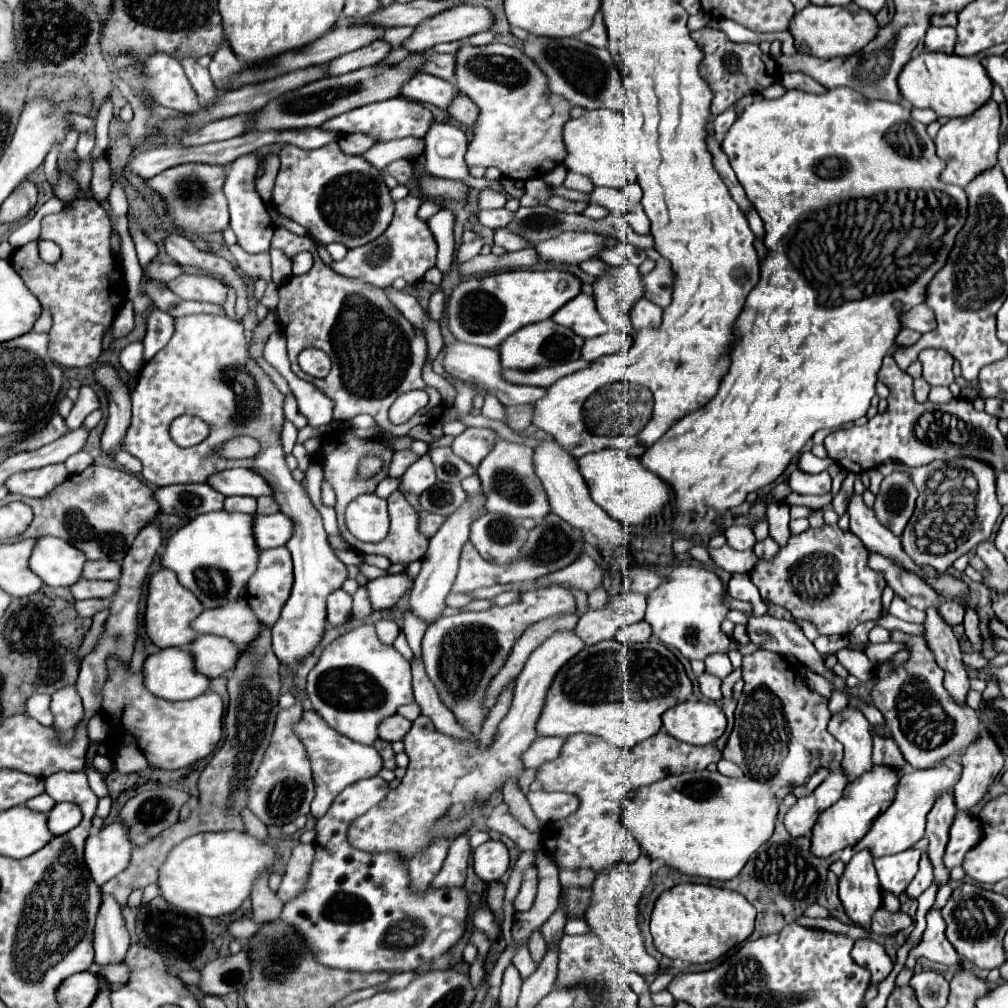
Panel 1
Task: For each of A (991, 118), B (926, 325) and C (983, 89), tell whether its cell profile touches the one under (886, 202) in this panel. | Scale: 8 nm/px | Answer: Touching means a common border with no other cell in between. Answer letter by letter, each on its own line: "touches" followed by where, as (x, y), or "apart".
A: touches (943, 168)
B: touches (907, 311)
C: touches (907, 103)

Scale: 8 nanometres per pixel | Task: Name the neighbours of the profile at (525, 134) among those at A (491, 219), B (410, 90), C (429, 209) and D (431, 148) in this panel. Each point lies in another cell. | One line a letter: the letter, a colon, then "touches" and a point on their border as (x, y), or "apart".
A: apart
B: touches (456, 87)
C: apart
D: touches (466, 153)

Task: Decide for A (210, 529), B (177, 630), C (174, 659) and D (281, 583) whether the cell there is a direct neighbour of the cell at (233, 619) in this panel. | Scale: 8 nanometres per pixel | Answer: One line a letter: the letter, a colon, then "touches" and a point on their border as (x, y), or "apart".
A: touches (220, 606)
B: touches (192, 621)
C: apart
D: touches (252, 610)

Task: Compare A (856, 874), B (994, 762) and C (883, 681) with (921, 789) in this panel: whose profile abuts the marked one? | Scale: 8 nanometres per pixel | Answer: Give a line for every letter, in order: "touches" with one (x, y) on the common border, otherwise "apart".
A: touches (859, 851)
B: touches (960, 774)
C: touches (933, 765)

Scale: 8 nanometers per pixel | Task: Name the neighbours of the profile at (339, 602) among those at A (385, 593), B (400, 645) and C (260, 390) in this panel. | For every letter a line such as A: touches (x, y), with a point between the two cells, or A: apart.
A: apart
B: apart
C: touches (326, 604)

